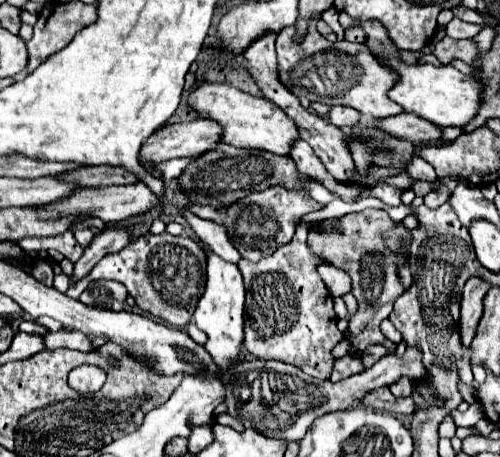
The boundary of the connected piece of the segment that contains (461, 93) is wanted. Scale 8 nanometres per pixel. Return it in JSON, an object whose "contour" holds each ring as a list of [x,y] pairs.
{"contour":[[[368,21],[362,23],[362,27],[368,33],[368,41],[366,45],[372,49],[372,53],[376,53],[376,57],[380,57],[380,61],[384,61],[386,65],[392,65],[392,69],[396,69],[396,73],[400,73],[400,85],[396,85],[396,89],[392,89],[392,99],[404,107],[404,111],[412,111],[440,127],[450,127],[450,125],[458,125],[464,127],[468,125],[482,103],[482,83],[476,77],[470,75],[462,75],[458,69],[454,69],[452,65],[446,67],[434,67],[430,63],[426,65],[406,65],[398,59],[398,49],[396,45],[392,45],[392,41],[388,41],[388,35],[384,33],[384,27],[376,21]]]}

